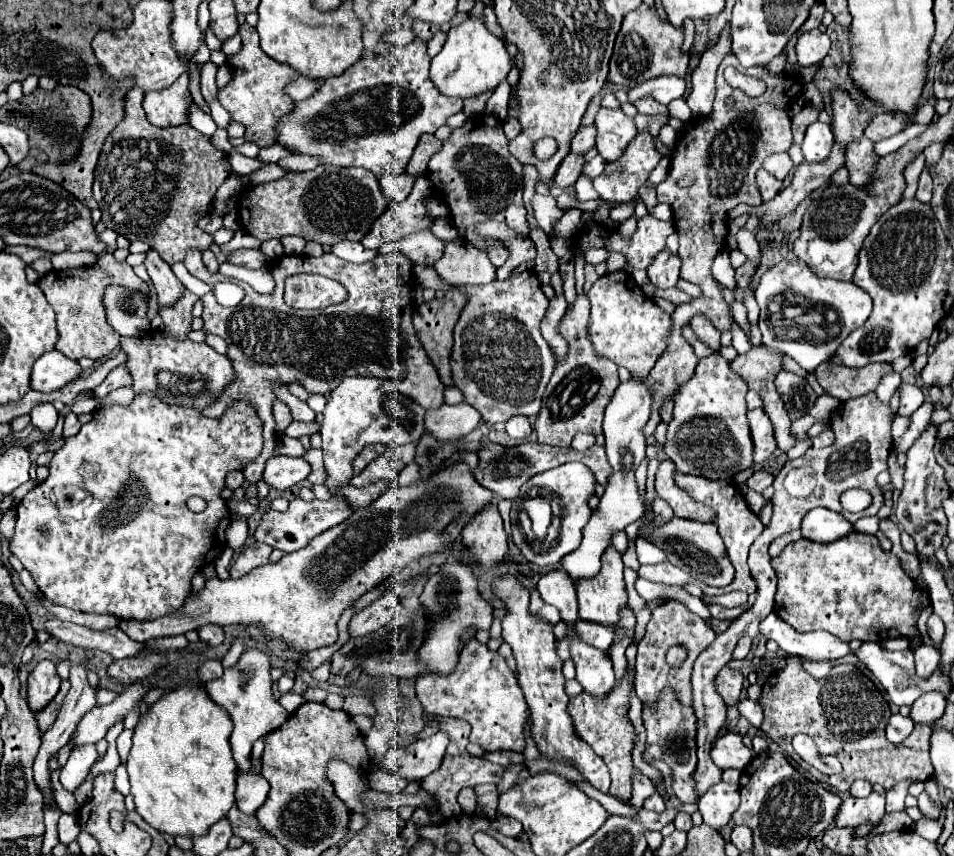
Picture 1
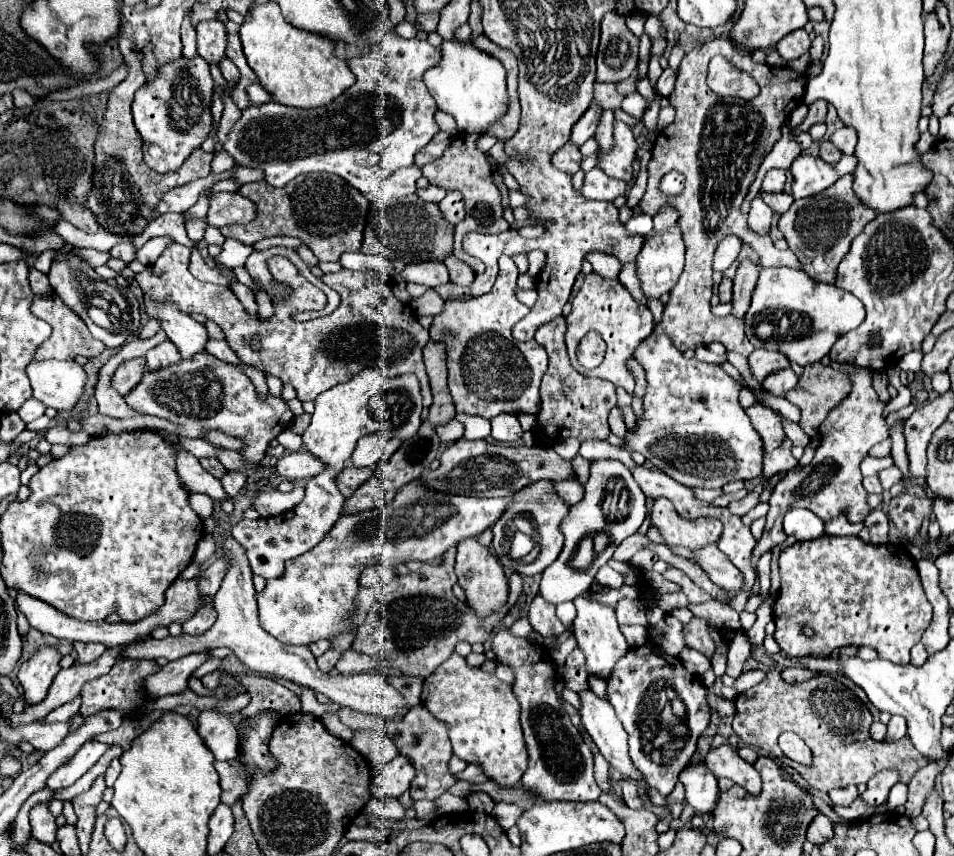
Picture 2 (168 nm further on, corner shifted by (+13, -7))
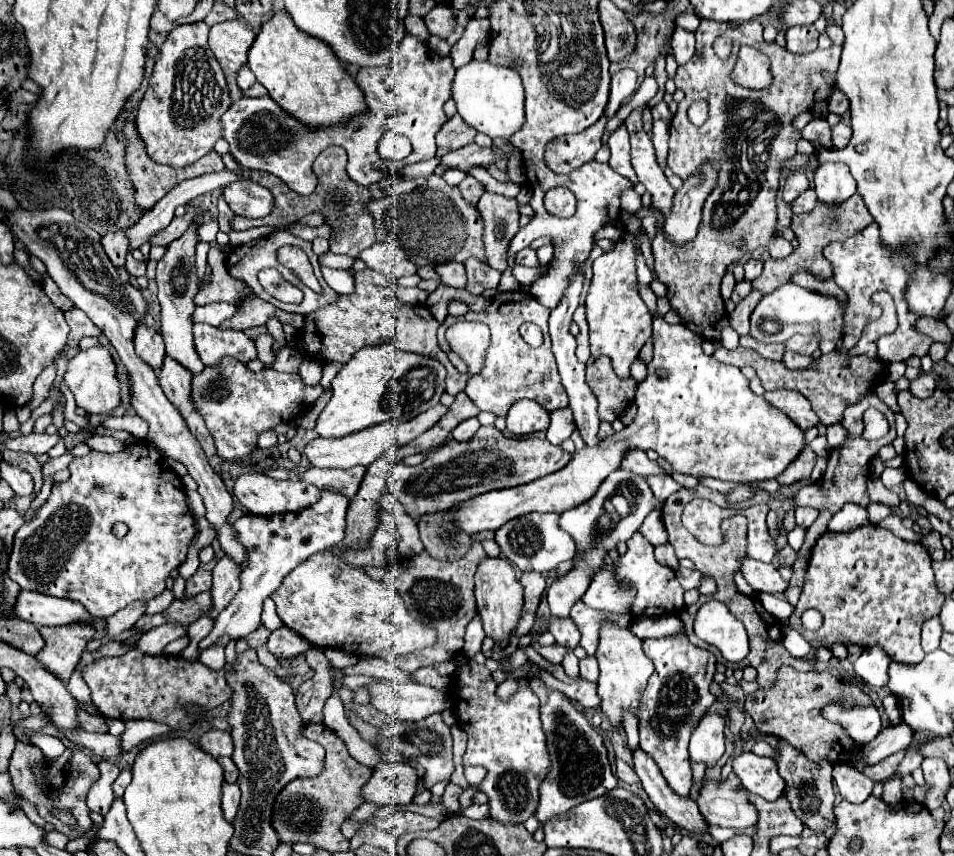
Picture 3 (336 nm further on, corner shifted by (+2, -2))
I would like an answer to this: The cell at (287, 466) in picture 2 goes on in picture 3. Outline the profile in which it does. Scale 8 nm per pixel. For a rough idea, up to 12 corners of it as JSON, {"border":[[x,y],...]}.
{"border":[[379,423],[345,439],[313,439],[313,467],[371,465],[397,445],[395,423]]}

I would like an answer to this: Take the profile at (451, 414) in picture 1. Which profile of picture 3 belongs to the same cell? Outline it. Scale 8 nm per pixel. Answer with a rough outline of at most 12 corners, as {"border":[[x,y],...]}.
{"border":[[477,419],[463,421],[451,435],[457,441],[471,439],[479,427]]}

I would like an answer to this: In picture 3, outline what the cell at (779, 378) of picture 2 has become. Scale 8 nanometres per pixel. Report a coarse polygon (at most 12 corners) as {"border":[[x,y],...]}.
{"border":[[783,355],[783,365],[793,371],[807,369],[813,359],[807,355]]}

